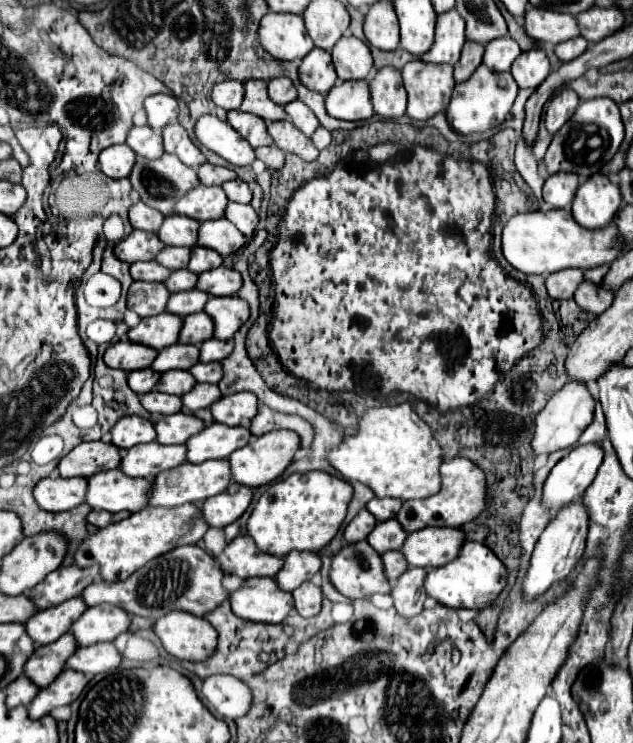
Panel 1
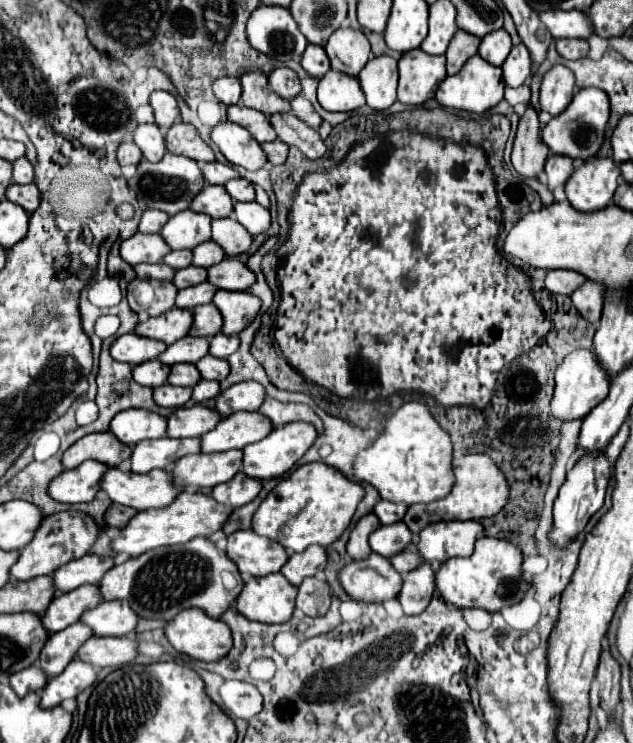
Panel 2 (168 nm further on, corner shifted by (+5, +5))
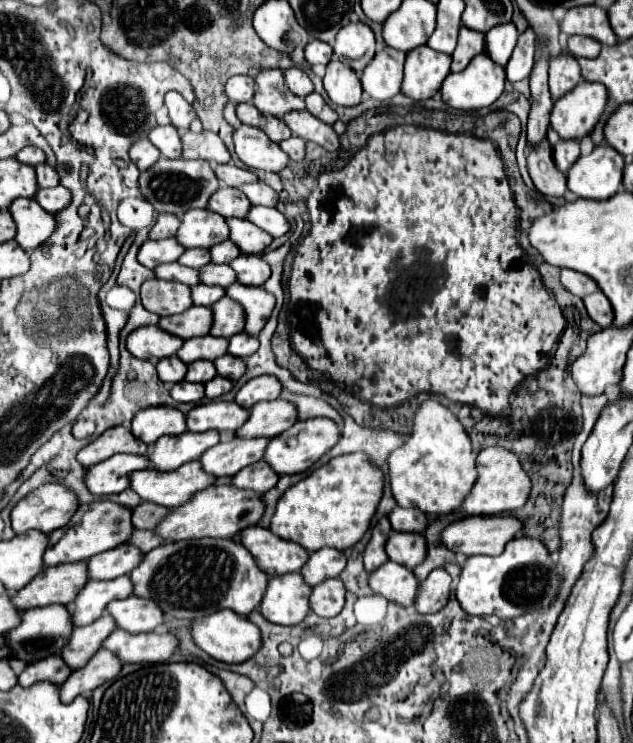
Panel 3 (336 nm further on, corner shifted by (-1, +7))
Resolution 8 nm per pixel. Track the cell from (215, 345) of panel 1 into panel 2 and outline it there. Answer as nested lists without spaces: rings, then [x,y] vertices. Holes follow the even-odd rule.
[[[218,333],[216,337],[210,339],[210,355],[220,357],[220,359],[226,359],[226,357],[230,357],[238,349],[238,345],[240,345],[238,335]]]

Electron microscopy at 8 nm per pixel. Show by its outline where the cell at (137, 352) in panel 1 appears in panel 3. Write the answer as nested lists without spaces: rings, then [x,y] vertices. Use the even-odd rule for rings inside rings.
[[[156,325],[138,327],[126,337],[126,349],[132,351],[134,357],[146,359],[146,361],[172,357],[176,355],[182,343],[184,343],[182,339],[176,339],[174,335],[168,335],[166,331],[160,331],[160,327]]]

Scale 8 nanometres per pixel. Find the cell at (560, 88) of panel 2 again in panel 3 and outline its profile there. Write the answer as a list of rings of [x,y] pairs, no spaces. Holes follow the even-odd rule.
[[[558,55],[552,59],[550,93],[554,101],[570,93],[578,85],[578,81],[580,81],[580,67],[572,55]]]

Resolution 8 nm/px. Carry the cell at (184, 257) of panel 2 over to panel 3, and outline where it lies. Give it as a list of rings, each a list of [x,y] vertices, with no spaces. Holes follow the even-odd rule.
[[[186,249],[178,261],[186,267],[200,269],[206,263],[210,263],[210,255],[208,255],[208,249]]]

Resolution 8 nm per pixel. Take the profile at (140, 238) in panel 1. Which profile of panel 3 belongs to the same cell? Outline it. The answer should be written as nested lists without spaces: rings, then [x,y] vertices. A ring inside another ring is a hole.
[[[168,237],[168,239],[160,239],[160,241],[144,241],[144,245],[140,247],[138,251],[138,261],[148,267],[148,269],[154,269],[156,265],[160,263],[170,263],[170,261],[176,261],[180,255],[184,253],[184,247],[174,239],[174,237]]]

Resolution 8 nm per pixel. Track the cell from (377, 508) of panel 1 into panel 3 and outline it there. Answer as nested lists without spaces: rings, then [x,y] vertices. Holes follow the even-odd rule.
[[[394,507],[388,513],[388,519],[392,523],[394,531],[424,531],[428,527],[428,519],[426,513],[418,511],[416,507]]]

